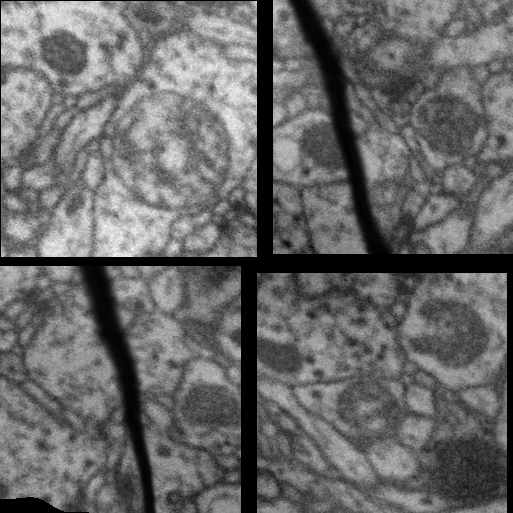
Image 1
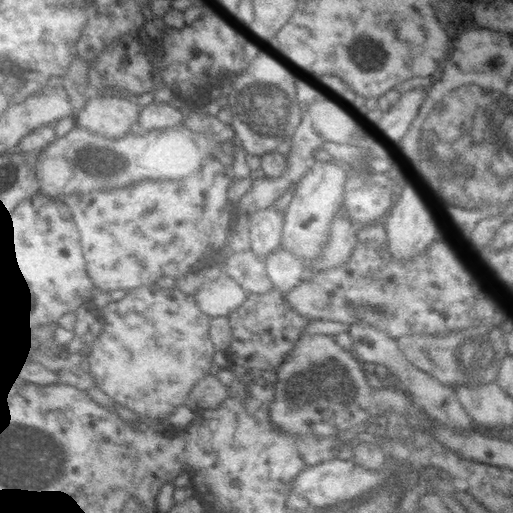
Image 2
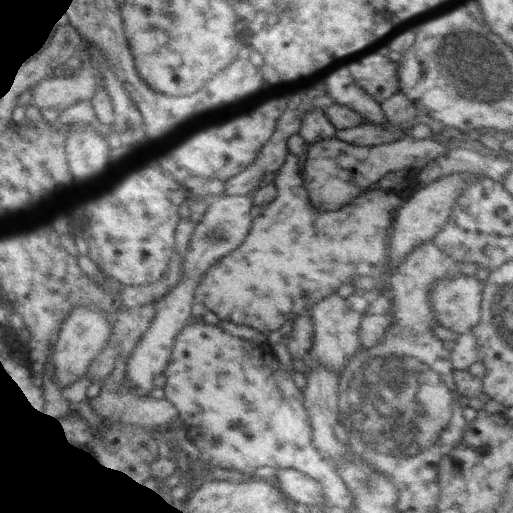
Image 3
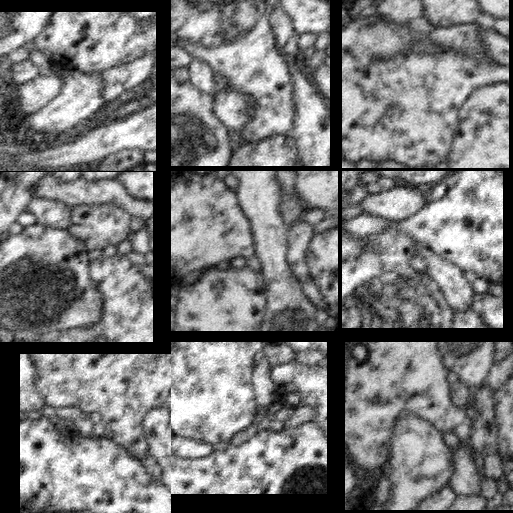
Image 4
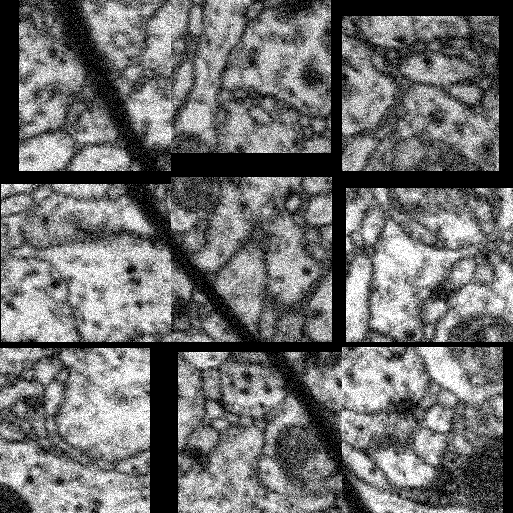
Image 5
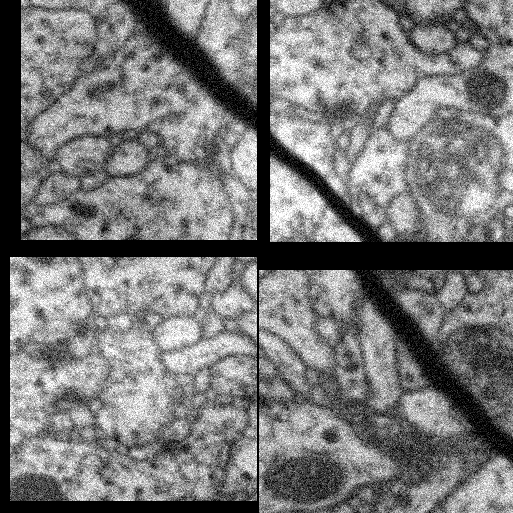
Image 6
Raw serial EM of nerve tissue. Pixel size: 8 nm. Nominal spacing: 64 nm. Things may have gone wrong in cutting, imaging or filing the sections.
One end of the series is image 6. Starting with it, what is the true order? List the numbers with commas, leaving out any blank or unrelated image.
6, 3, 4, 5, 2, 1

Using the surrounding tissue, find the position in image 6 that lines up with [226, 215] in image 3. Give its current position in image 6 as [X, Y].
[250, 157]

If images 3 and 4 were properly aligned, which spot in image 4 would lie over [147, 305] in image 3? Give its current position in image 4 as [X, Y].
[290, 229]

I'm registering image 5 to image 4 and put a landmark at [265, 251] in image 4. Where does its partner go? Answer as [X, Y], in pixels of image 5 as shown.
[218, 81]

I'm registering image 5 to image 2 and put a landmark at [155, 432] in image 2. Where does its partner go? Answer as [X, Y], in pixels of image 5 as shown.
[121, 479]

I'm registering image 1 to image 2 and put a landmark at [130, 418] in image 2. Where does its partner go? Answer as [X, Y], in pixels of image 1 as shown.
[65, 413]

